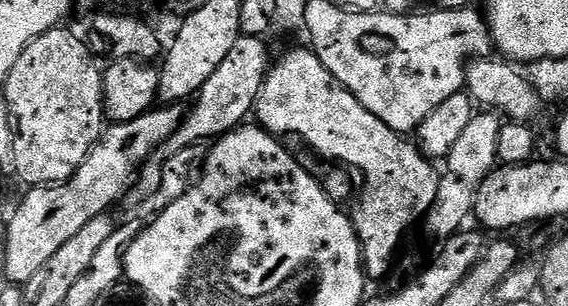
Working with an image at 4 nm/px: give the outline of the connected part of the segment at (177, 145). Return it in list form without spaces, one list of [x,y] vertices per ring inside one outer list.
[[[239,36],[237,43],[233,43],[233,48],[229,50],[229,56],[225,58],[225,63],[221,63],[221,67],[217,67],[217,71],[213,71],[209,83],[205,83],[205,87],[201,87],[201,91],[190,106],[192,109],[186,110],[177,131],[151,156],[151,160],[143,164],[134,185],[131,186],[129,201],[135,205],[141,204],[142,201],[143,204],[150,202],[152,195],[161,187],[165,176],[163,164],[170,157],[185,152],[190,145],[195,145],[198,141],[208,140],[207,142],[210,142],[212,139],[218,139],[224,133],[240,128],[252,116],[255,100],[261,91],[263,78],[267,76],[269,68],[267,43],[266,40],[257,37]]]

